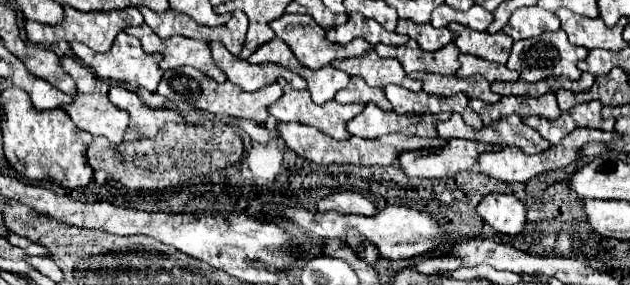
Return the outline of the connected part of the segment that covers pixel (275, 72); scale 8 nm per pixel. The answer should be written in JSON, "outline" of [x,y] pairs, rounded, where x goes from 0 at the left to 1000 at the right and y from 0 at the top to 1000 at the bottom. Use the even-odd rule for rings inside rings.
{"outline":[[[348,144],[335,151],[335,186],[341,221],[354,242],[360,277],[373,298],[379,298],[389,319],[408,319],[421,298],[437,291],[443,270],[465,291],[471,277],[468,256],[449,242],[440,221],[421,221],[421,228],[398,228],[395,214],[386,214],[360,179],[360,165]]]}

